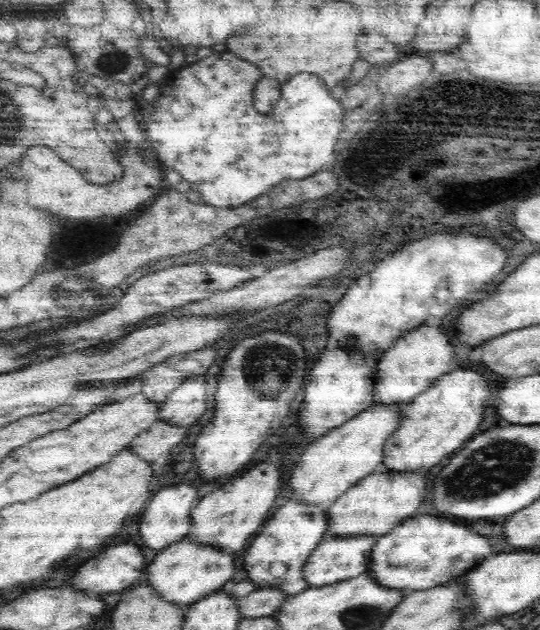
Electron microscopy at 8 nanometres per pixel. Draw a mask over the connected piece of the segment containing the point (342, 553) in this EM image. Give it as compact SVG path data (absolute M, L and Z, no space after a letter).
M327 535L323 541L315 547L304 565L303 578L309 587L331 586L337 582L356 578L358 575L367 574L370 565L370 556L378 537L362 535L359 538L338 538Z

